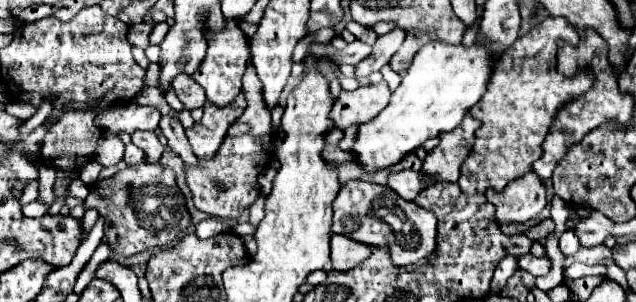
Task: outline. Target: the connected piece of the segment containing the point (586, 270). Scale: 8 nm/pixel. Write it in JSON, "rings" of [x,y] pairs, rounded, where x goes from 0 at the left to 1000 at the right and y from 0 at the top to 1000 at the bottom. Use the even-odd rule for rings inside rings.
{"rings":[[[904,868],[895,881],[887,901],[887,924],[884,940],[888,940],[892,924],[906,927],[920,914],[936,914],[945,911],[951,914],[954,907],[954,887],[950,877],[920,877],[917,871]]]}

